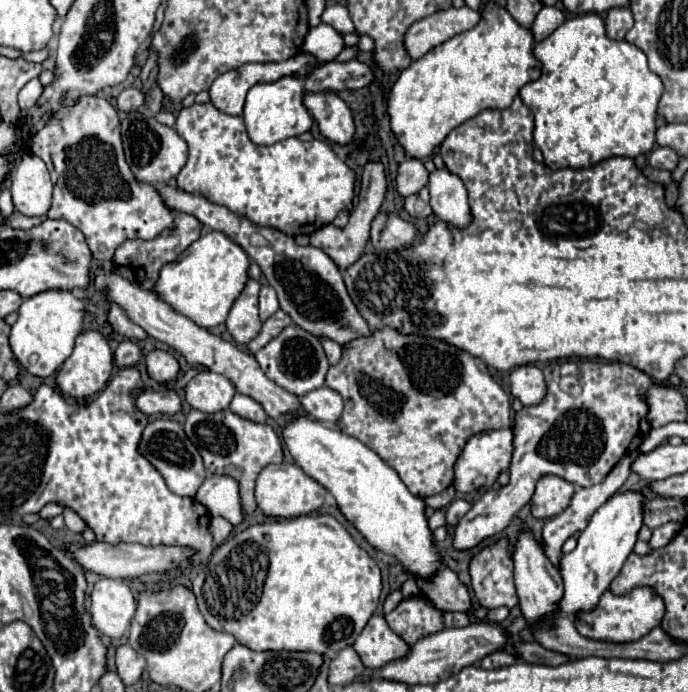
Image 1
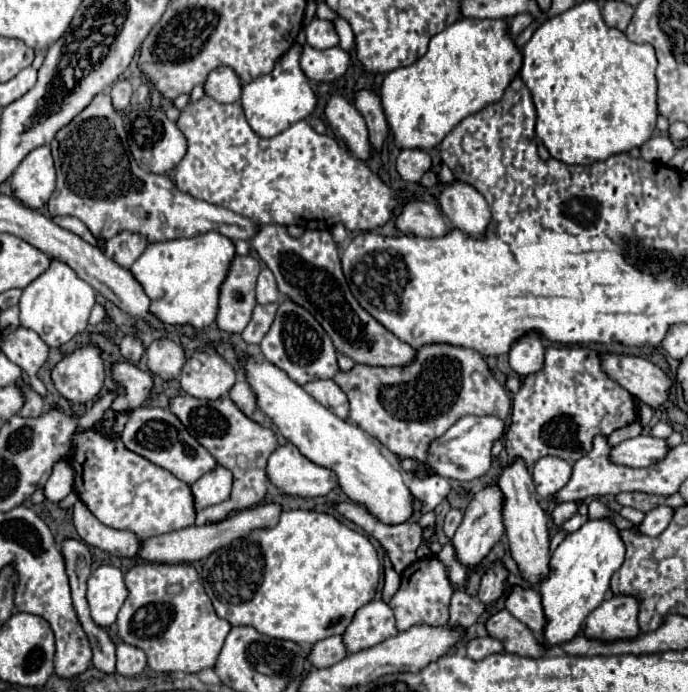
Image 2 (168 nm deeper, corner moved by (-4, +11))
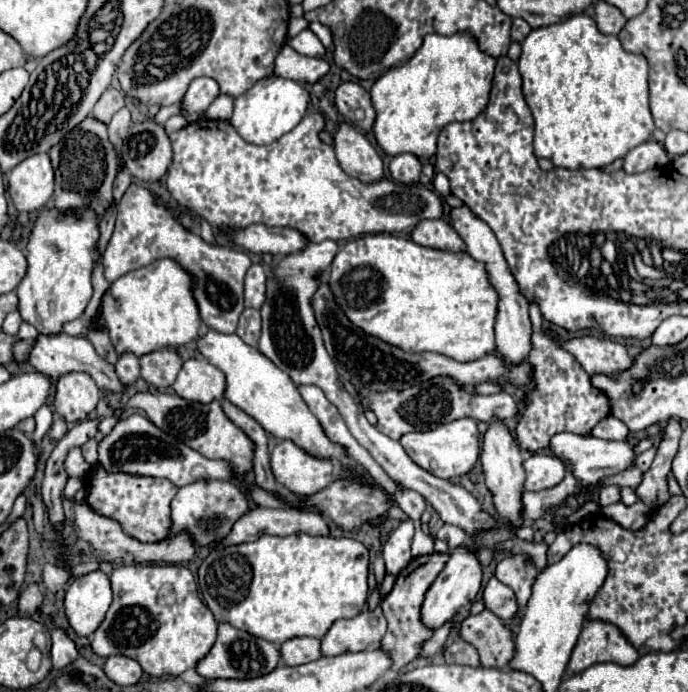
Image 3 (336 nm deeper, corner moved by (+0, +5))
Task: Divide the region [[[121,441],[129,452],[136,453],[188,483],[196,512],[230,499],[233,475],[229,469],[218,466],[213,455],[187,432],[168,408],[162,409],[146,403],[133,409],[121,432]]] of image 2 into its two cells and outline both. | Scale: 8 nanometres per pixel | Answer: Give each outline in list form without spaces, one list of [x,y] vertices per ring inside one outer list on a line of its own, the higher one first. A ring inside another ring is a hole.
[[[146,403],[138,409],[133,409],[121,432],[121,441],[129,452],[166,469],[189,486],[217,465],[213,455],[187,432],[181,421],[178,421],[168,408],[162,409]]]
[[[216,465],[215,469],[204,473],[197,481],[190,485],[191,494],[193,495],[193,508],[196,512],[202,511],[209,506],[228,501],[232,492],[233,475],[229,469]]]

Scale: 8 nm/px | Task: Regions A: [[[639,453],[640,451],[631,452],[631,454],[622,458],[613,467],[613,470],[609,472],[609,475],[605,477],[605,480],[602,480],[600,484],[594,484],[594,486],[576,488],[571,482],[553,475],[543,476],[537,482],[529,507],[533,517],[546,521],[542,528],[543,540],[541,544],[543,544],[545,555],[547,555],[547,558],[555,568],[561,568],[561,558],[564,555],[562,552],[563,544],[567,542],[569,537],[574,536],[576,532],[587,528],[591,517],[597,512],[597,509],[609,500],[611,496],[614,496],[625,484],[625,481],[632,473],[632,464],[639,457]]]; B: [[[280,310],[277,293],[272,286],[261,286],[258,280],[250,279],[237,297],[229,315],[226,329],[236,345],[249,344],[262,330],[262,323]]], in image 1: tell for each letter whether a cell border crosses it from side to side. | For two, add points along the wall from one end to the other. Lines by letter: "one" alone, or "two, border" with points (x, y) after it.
A: two, border (577, 488), (568, 506), (546, 521)
B: two, border (262, 286), (257, 298), (258, 316), (262, 322)

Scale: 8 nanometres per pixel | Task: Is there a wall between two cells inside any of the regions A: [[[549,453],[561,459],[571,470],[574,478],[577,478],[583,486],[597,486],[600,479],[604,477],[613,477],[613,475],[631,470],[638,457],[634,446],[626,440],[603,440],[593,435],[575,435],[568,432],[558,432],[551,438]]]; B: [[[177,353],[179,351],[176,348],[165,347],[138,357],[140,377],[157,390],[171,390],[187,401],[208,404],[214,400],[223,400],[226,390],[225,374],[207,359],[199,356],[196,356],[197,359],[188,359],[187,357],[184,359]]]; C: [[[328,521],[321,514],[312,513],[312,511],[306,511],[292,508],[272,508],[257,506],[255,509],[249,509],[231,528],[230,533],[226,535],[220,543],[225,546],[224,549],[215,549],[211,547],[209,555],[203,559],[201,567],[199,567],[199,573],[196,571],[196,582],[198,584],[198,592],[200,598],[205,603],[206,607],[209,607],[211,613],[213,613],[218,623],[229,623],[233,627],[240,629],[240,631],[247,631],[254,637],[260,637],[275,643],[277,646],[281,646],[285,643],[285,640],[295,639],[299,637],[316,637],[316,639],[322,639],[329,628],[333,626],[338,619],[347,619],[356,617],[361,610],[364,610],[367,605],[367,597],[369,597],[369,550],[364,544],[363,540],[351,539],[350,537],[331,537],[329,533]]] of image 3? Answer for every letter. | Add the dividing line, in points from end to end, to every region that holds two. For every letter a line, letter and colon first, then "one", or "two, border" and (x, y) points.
A: one
B: two, border (184, 359), (171, 385), (171, 389)
C: two, border (329, 535), (308, 534), (302, 531), (286, 535), (262, 534), (247, 542), (225, 546)

